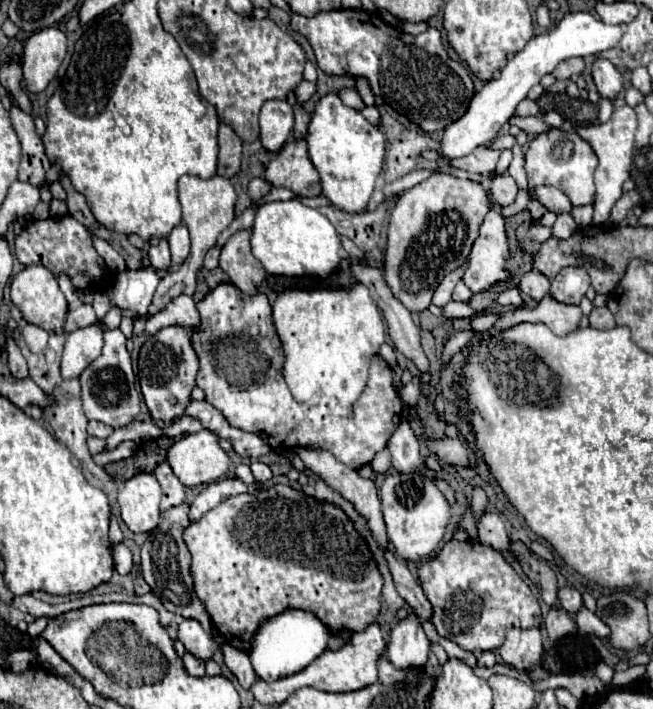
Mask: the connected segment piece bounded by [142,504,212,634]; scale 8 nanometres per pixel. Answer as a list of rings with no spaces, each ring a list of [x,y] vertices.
[[[186,504],[166,510],[160,518],[160,524],[148,534],[148,540],[142,546],[142,568],[152,568],[154,578],[156,578],[156,586],[152,592],[162,600],[166,610],[180,614],[184,618],[200,620],[204,630],[212,634],[212,620],[210,620],[204,604],[200,602],[200,598],[194,592],[194,582],[192,582],[192,572],[190,572],[192,560],[190,560],[190,552],[182,540],[182,534],[188,526],[190,526],[190,520],[188,520]]]

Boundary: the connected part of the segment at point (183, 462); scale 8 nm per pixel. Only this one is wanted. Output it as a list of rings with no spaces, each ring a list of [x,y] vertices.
[[[200,430],[170,446],[168,464],[186,488],[194,488],[220,480],[232,462],[228,452],[220,446],[218,434]]]

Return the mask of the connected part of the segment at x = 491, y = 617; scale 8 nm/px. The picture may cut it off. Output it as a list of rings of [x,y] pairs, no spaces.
[[[450,540],[436,558],[420,562],[418,580],[432,604],[436,632],[464,650],[496,650],[510,626],[540,626],[540,604],[528,584],[494,548],[472,540]]]

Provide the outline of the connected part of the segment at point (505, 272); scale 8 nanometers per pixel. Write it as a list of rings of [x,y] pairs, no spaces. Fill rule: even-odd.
[[[496,210],[488,212],[484,218],[480,236],[476,238],[470,258],[468,270],[464,272],[464,284],[476,294],[488,290],[498,282],[508,282],[514,272],[506,268],[510,260],[510,246],[504,226],[504,216]]]

